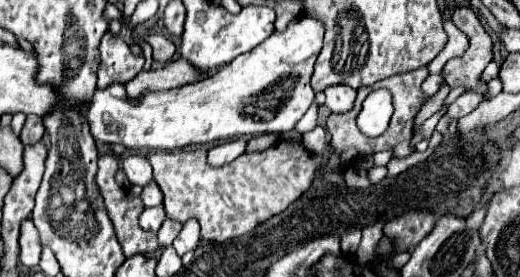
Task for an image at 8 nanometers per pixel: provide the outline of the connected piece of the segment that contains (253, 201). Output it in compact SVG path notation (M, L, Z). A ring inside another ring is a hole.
M277 142L275 146L267 148L265 152L255 154L241 154L233 162L211 168L207 164L207 150L175 150L175 152L157 152L149 156L149 162L153 166L153 180L159 184L163 192L163 206L171 220L185 222L189 218L197 218L201 224L201 238L211 242L225 242L229 238L237 238L243 234L249 234L255 226L269 220L271 216L283 212L291 202L295 202L313 182L315 174L325 168L327 158L313 156L305 150L303 144L289 144L289 142Z

